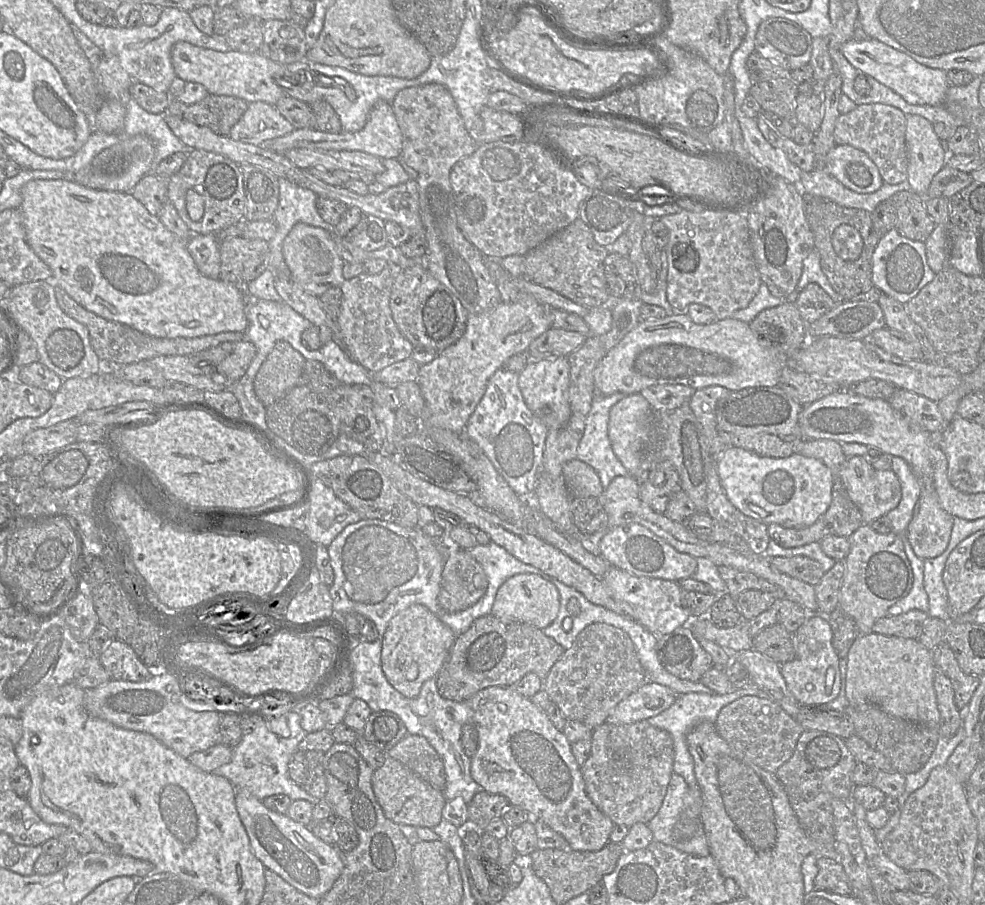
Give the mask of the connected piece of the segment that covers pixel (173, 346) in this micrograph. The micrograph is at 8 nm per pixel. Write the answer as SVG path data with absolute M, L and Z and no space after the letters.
M54 284L55 295L60 308L71 318L85 325L89 331L91 345L108 367L119 367L129 363L149 360L157 356L192 355L225 342L241 341L245 332L225 331L212 335L185 338L157 338L144 334L137 329L113 320L105 319L76 302L62 287Z

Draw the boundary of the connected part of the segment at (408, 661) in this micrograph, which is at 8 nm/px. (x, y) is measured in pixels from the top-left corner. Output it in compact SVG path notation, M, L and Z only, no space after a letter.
M413 604L389 622L382 641L381 663L388 682L406 698L416 698L422 685L435 677L446 661L456 634L427 607Z

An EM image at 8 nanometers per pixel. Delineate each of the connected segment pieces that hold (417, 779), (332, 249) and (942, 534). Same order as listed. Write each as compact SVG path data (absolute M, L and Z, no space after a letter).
M387 757L384 764L374 770L372 786L385 816L396 824L433 829L443 819L442 811L447 801L443 792L392 757Z
M299 222L285 237L282 253L293 282L315 297L319 297L332 287L340 287L345 280L343 260L330 230Z
M923 477L921 494L906 532L919 558L931 559L944 553L950 541L954 518L942 508L933 480Z

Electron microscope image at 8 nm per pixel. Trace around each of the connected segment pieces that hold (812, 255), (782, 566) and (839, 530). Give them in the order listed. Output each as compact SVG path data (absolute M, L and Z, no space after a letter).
M813 249L803 261L803 270L795 290L785 298L785 302L795 303L802 290L810 283L818 284L838 305L844 299L830 285L826 275L820 266L820 257L816 249Z
M806 556L772 557L771 564L781 573L815 586L824 576L820 563Z
M834 477L831 503L812 525L794 529L771 523L767 528L770 539L784 548L794 548L820 542L829 535L850 537L863 524L862 515L850 499L842 479Z

